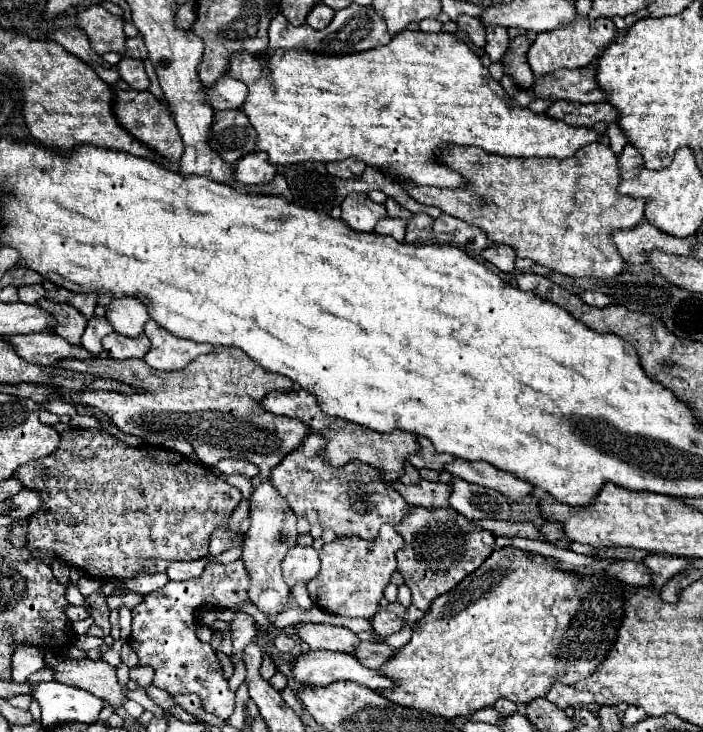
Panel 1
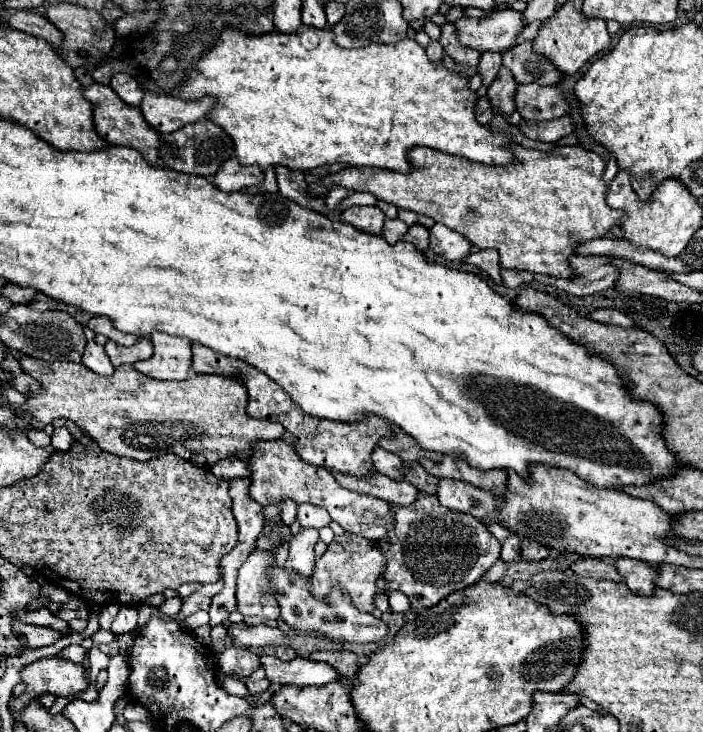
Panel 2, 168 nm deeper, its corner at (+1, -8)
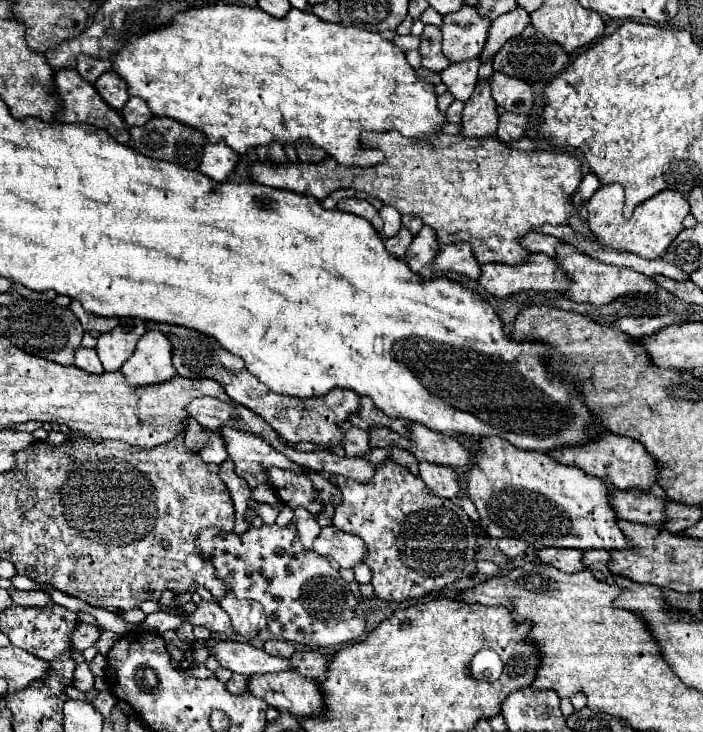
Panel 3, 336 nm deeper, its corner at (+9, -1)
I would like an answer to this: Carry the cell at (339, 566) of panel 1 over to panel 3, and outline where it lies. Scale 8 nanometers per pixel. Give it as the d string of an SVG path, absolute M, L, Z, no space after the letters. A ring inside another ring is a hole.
M335 526L323 528L317 540L313 542L313 552L319 556L329 556L339 568L353 568L355 564L363 562L365 546L361 538L355 534L343 532Z

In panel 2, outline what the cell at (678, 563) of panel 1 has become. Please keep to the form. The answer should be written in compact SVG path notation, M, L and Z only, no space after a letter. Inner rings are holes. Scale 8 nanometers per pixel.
M617 559L615 565L619 573L623 575L623 581L633 593L651 595L655 591L657 569L653 565L637 561L637 559Z

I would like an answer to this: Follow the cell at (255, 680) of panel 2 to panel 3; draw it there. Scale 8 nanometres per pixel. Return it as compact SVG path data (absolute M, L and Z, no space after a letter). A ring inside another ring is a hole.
M233 674L233 676L225 682L225 688L227 688L231 694L243 694L243 692L247 690L247 676Z

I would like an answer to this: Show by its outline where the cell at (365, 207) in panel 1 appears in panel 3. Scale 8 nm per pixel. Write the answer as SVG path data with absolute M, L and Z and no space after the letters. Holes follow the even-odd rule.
M345 198L337 204L337 210L343 210L343 212L351 212L355 216L361 216L365 220L369 220L373 224L373 228L381 234L383 230L383 222L381 222L381 216L379 212L365 200L357 200L357 198Z

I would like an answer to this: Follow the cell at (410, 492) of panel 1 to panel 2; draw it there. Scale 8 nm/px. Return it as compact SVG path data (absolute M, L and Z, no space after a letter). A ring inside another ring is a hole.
M333 473L333 475L345 489L365 493L365 495L389 501L393 505L401 505L401 507L413 505L419 495L419 489L413 487L411 483L393 481L381 473L377 473L377 477L371 477L369 481L357 481L357 477L341 477L341 473Z

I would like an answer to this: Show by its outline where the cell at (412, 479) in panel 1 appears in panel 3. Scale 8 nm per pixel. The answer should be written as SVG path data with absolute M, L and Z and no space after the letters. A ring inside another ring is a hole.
M349 422L341 424L339 428L343 430L341 446L345 448L347 456L359 456L359 454L369 452L369 432L367 430L361 430Z

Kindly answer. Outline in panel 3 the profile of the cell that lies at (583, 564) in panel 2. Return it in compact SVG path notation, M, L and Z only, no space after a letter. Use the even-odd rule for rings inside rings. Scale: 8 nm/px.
M541 548L537 552L537 558L545 564L555 566L561 572L579 572L583 566L581 550L561 550L561 548Z

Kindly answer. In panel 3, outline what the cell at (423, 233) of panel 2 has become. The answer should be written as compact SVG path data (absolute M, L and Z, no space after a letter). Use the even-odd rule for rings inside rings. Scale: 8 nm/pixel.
M401 228L397 236L393 236L393 238L385 238L385 248L389 250L391 256L401 258L401 256L405 254L405 250L409 248L411 240L413 240L413 236L409 234L409 230L407 230L407 228Z

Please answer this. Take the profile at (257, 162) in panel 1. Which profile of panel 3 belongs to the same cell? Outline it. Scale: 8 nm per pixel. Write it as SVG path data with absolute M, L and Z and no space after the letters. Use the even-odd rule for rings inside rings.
M215 142L215 144L203 146L199 170L205 176L213 178L215 182L225 182L229 172L235 168L235 164L237 164L237 154L229 146L225 146L225 142Z

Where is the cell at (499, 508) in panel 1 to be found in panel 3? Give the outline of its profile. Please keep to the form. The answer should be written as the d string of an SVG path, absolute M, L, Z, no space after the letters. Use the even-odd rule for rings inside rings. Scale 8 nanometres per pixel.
M419 462L419 476L435 496L453 500L461 492L457 474L449 466L441 466L433 462Z

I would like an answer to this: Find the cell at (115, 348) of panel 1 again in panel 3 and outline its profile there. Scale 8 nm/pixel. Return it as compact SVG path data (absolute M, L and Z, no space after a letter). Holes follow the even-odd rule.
M121 318L119 326L97 338L97 354L107 372L119 370L135 352L137 340L145 334L145 324L139 318Z

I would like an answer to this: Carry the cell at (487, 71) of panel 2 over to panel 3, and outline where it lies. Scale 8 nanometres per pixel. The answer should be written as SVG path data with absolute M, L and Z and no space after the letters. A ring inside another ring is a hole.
M467 60L459 64L449 64L441 72L441 82L447 86L447 90L453 94L455 100L465 102L477 84L477 70L479 70L479 60Z

